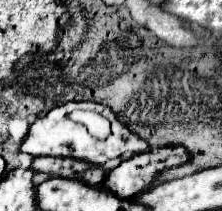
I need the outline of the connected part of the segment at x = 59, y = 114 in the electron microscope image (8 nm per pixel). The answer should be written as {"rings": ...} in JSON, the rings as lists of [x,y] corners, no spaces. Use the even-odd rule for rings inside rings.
{"rings":[[[65,102],[63,106],[57,106],[53,108],[51,112],[47,112],[45,116],[39,116],[31,128],[29,128],[29,134],[25,138],[25,142],[21,144],[21,152],[27,152],[27,154],[33,154],[33,156],[61,156],[61,158],[77,158],[77,160],[87,160],[91,164],[99,164],[103,166],[107,160],[111,158],[119,158],[123,156],[125,152],[133,152],[133,154],[141,154],[147,150],[147,144],[145,140],[141,140],[137,134],[133,134],[125,124],[121,124],[117,120],[117,116],[113,114],[111,108],[103,106],[103,104],[97,104],[97,102]],[[77,108],[83,108],[83,110],[93,110],[93,112],[99,112],[101,116],[105,116],[109,122],[111,122],[111,134],[105,138],[105,140],[97,140],[93,138],[91,134],[87,134],[87,128],[83,124],[77,124],[77,122],[71,122],[67,118],[67,114],[71,110],[77,110]]]}

